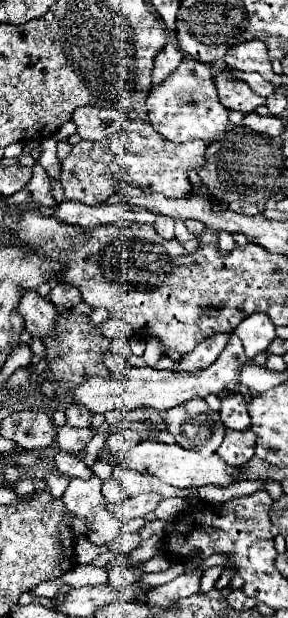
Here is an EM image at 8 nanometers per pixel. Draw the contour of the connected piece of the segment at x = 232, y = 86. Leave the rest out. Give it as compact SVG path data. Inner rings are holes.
M220 71L214 81L216 81L220 101L222 101L222 105L226 105L226 109L252 113L258 105L266 103L264 97L254 93L248 87L248 83L242 81L240 77L236 77L232 71Z

